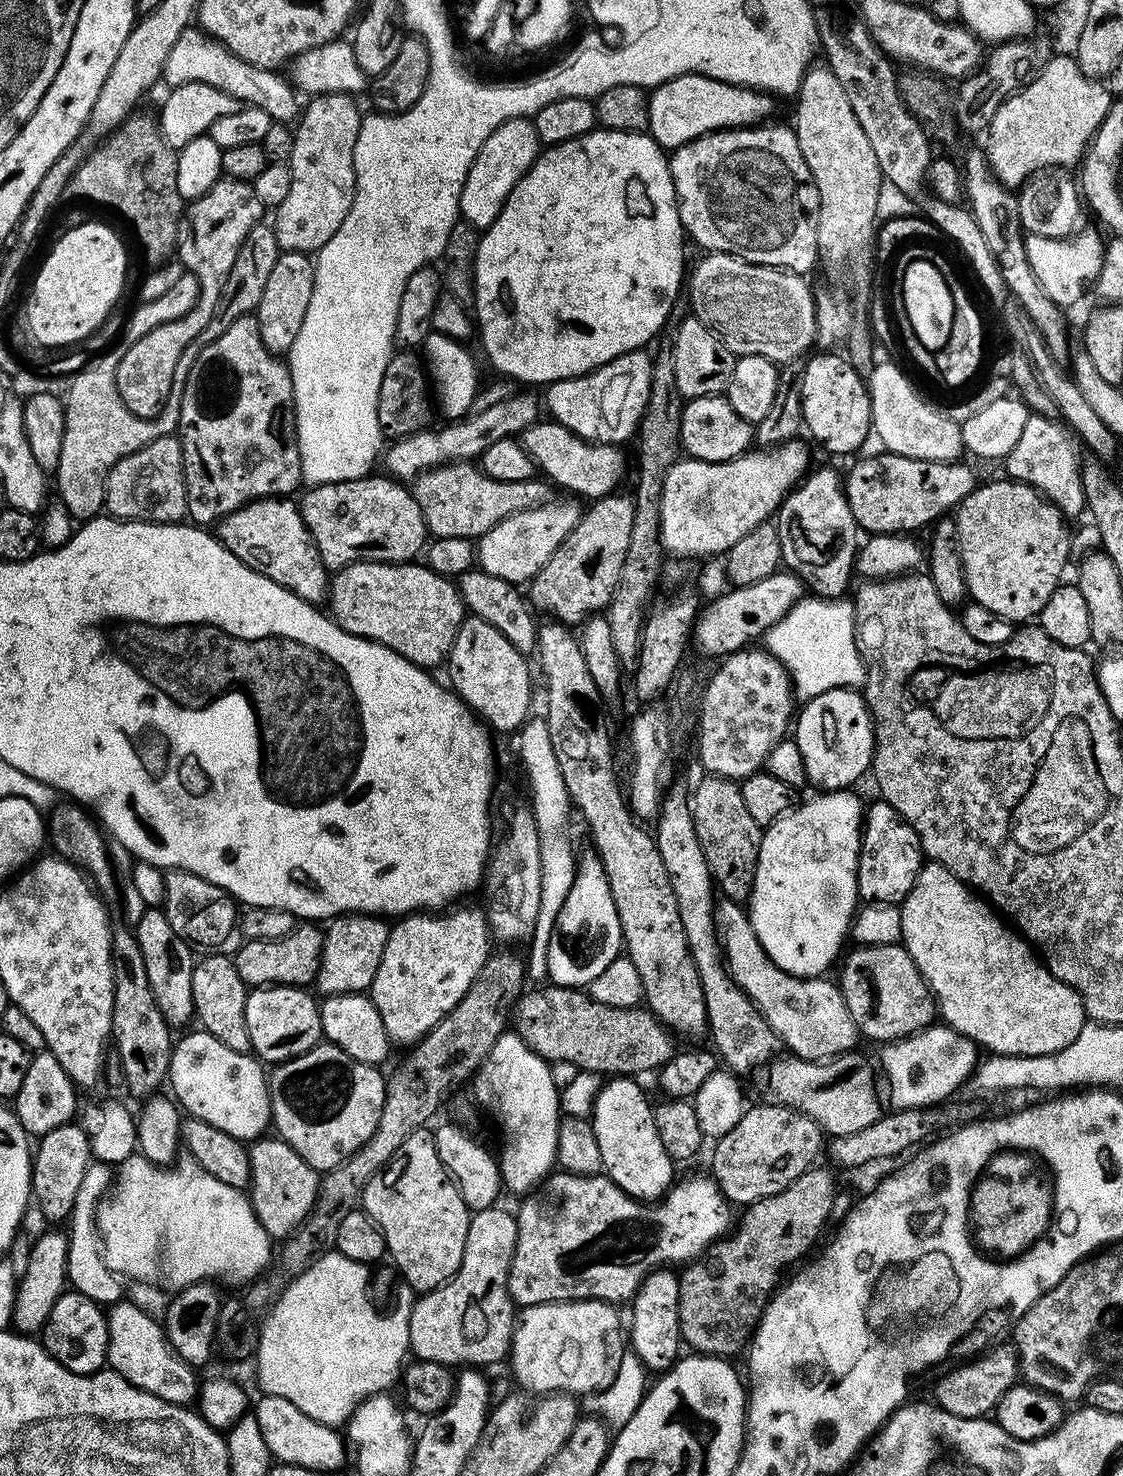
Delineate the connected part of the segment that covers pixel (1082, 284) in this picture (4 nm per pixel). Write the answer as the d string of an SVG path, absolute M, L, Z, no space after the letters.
M1087 228L1077 231L1071 238L1063 240L1031 234L1024 237L1026 258L1030 264L1030 270L1034 272L1034 278L1038 280L1042 290L1046 290L1049 298L1064 310L1068 310L1071 304L1076 304L1083 298L1084 291L1087 288L1089 291L1090 282L1099 277L1104 265L1106 240L1103 240L1094 229Z

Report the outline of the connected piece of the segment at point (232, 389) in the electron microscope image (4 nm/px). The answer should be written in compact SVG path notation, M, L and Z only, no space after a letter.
M255 315L238 318L238 322L230 322L230 330L222 334L222 338L214 338L210 346L198 354L194 366L190 366L190 374L186 378L186 386L179 393L180 422L178 425L178 439L182 446L182 458L184 459L184 477L186 478L186 502L188 503L187 519L196 526L215 525L223 516L246 506L252 500L264 500L268 496L282 496L285 498L293 495L296 487L301 487L300 475L300 443L296 437L296 403L294 402L294 386L292 375L287 363L281 357L274 356L266 346L262 346L262 334L260 323Z

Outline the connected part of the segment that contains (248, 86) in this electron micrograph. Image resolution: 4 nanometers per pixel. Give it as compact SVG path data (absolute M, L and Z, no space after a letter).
M189 26L179 35L170 55L166 58L162 78L167 87L178 85L206 84L223 90L224 93L238 98L241 104L265 110L275 123L293 123L302 111L299 95L292 84L275 69L256 67L238 58L224 44L196 26Z

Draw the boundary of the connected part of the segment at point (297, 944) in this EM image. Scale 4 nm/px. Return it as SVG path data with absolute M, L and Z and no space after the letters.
M300 922L297 923L293 932L282 938L244 940L235 949L232 961L234 967L238 969L242 982L247 984L249 989L266 988L274 984L281 984L287 988L307 989L315 985L318 966L322 958L323 941L323 927L312 922Z

